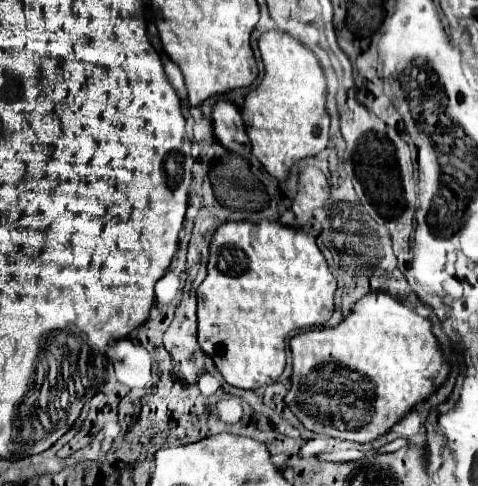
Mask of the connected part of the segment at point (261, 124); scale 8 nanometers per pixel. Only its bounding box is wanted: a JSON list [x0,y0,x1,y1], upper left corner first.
[241,31,329,181]

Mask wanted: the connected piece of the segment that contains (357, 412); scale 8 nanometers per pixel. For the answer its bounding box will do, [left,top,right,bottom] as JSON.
[283,291,449,443]

